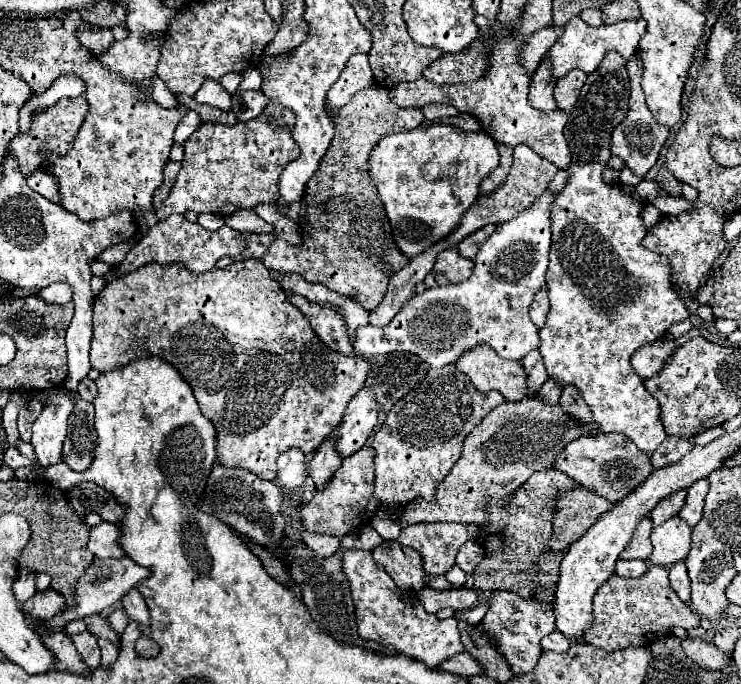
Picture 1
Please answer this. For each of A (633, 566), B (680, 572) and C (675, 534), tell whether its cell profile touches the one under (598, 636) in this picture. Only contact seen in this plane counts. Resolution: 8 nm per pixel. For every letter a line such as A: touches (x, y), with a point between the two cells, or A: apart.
A: touches (632, 577)
B: touches (675, 591)
C: touches (658, 566)

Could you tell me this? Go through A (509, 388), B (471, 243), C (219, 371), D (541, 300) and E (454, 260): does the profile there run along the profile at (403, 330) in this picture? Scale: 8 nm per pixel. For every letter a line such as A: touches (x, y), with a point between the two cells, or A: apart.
A: touches (492, 350)
B: touches (483, 242)
C: touches (362, 356)
D: touches (529, 308)
E: touches (455, 283)

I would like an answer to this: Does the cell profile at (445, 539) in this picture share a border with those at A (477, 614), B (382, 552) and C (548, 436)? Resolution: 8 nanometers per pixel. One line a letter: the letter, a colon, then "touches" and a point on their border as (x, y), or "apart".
A: apart
B: touches (417, 553)
C: touches (435, 522)

